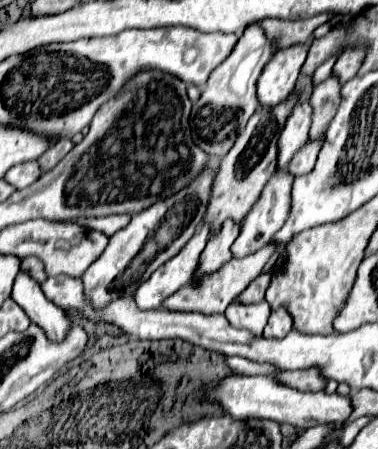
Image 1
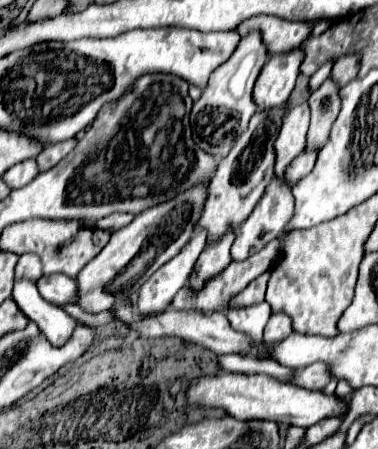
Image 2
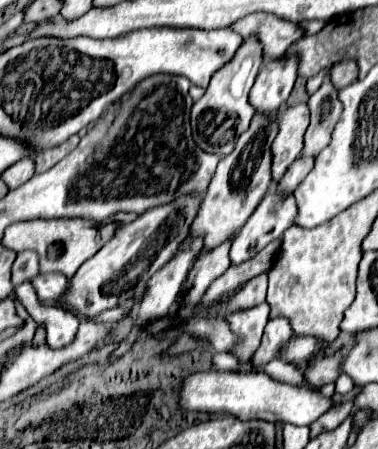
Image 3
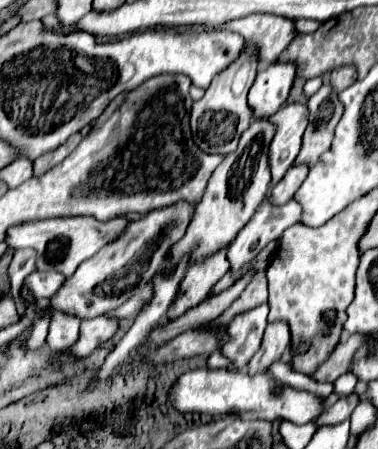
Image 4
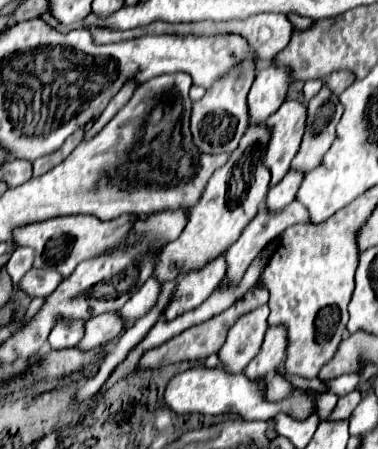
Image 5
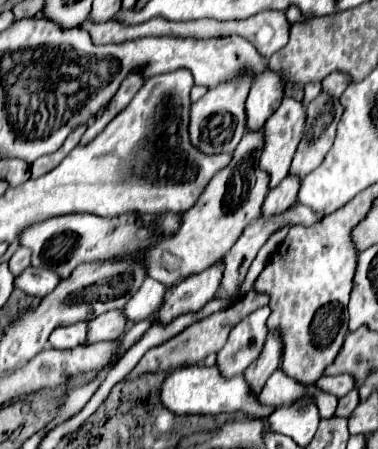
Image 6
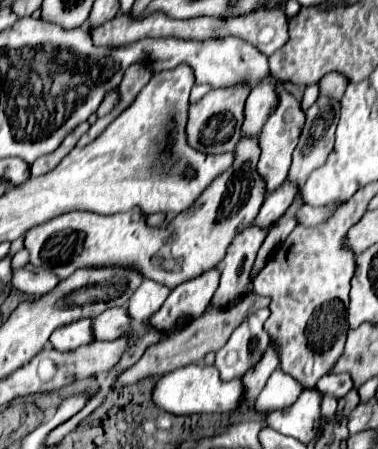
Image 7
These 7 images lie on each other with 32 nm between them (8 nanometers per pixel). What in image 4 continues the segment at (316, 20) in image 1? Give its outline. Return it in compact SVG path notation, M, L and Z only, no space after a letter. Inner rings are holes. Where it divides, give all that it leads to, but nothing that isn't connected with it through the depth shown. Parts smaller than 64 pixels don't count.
M252 14L242 20L232 20L222 28L242 34L248 44L256 44L264 64L276 62L286 46L294 40L294 36L298 36L292 20L284 20L282 16L272 14Z

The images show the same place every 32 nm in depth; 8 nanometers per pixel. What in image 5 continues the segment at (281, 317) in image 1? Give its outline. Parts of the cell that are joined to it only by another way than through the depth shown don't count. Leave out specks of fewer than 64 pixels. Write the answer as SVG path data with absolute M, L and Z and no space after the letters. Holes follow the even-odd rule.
M268 326L268 332L264 336L264 344L260 352L254 356L254 360L246 368L246 376L250 378L264 378L270 376L276 368L276 364L284 362L286 358L286 346L288 346L288 332L280 326Z

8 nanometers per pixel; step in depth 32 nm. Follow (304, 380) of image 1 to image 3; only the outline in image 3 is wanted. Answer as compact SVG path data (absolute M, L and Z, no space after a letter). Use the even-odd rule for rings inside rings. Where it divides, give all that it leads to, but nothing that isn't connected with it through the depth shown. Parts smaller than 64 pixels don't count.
M348 346L342 348L338 352L338 356L324 358L324 360L316 360L312 366L304 368L302 370L302 376L304 376L306 384L312 386L312 388L320 388L324 384L334 382L338 378L338 360L340 360L340 356L344 356L344 352L348 352Z

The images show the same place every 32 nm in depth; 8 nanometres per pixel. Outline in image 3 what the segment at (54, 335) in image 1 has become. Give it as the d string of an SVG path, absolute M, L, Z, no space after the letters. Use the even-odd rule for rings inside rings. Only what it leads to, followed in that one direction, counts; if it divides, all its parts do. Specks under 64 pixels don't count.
M22 282L20 286L16 286L14 294L16 294L16 300L24 306L26 314L36 324L44 324L46 342L52 344L52 348L62 348L74 340L80 324L76 316L72 316L70 312L58 306L44 306L30 282Z

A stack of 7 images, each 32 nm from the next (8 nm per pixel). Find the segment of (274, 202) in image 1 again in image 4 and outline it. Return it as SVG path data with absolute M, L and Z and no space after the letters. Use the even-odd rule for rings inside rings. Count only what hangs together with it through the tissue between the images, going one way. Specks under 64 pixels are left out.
M268 196L248 220L248 224L238 232L228 248L228 260L232 270L240 270L248 264L268 242L278 240L286 228L300 222L300 204L288 200L288 204L276 208L270 204Z

